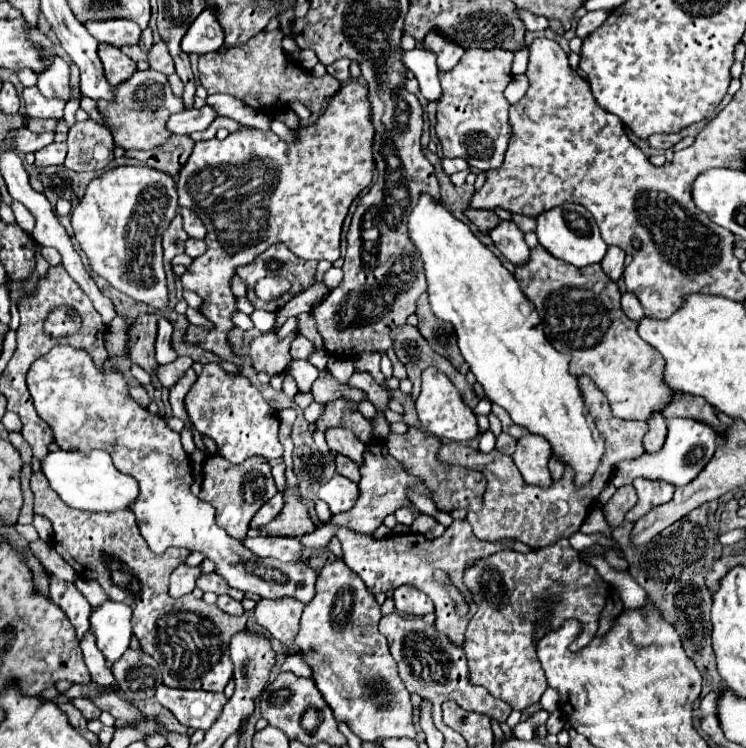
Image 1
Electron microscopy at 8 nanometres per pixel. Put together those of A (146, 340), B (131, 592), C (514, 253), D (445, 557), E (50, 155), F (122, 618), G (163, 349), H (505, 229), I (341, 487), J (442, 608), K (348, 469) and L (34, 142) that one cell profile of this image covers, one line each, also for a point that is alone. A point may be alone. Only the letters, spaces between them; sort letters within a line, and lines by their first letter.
A
B
C H
D J
E
F
G
I
K
L

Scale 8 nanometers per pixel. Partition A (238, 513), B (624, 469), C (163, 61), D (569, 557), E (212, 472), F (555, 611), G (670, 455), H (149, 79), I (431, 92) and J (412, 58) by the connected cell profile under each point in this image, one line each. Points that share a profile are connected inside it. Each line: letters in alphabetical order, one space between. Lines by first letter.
A E
B G
C
D F
H
I J

